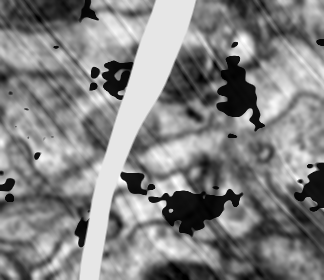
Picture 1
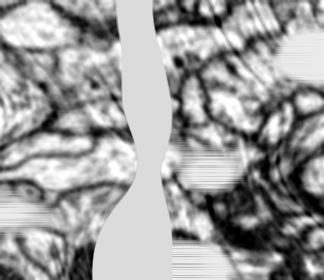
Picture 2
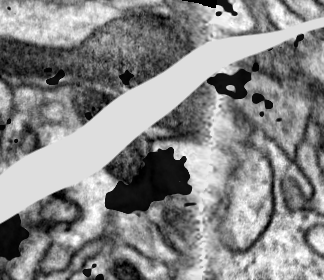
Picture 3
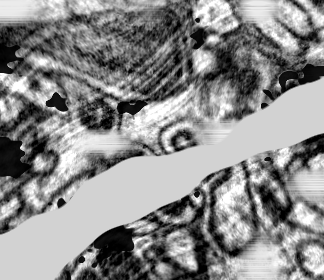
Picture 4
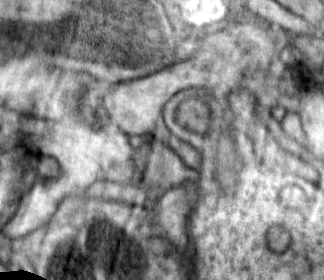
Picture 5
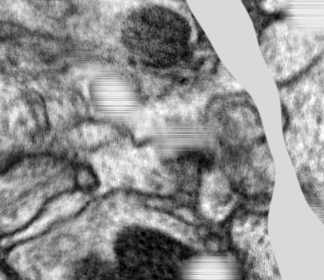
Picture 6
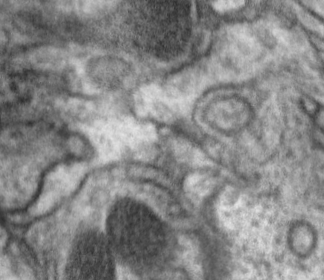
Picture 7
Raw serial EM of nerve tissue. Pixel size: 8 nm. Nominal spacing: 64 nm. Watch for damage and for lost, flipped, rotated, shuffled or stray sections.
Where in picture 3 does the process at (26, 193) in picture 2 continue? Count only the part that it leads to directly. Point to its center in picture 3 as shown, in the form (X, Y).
(61, 210)

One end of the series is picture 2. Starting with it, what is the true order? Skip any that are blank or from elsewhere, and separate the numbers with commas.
2, 1, 6, 7, 5, 4, 3

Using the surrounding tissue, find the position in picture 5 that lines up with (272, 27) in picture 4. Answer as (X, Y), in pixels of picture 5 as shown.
(258, 1)

